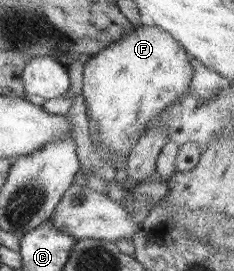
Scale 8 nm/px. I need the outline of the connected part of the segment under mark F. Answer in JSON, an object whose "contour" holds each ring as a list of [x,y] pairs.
{"contour":[[[156,25],[133,27],[120,41],[83,60],[85,66],[81,95],[88,105],[88,113],[100,126],[101,140],[104,141],[104,146],[96,147],[102,159],[116,167],[114,159],[126,161],[131,147],[146,133],[145,125],[187,92],[193,78],[193,65],[184,47]]]}

